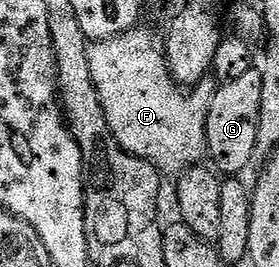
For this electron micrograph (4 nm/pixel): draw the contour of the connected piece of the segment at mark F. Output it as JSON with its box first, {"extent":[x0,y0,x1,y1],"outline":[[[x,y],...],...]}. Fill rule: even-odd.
{"extent":[87,29,212,173],"outline":[[[142,29],[127,31],[108,43],[91,43],[87,56],[109,129],[121,149],[164,172],[183,173],[204,162],[212,88],[199,85],[190,92],[192,95],[186,95],[188,92],[171,76],[160,36],[158,39]]]}

